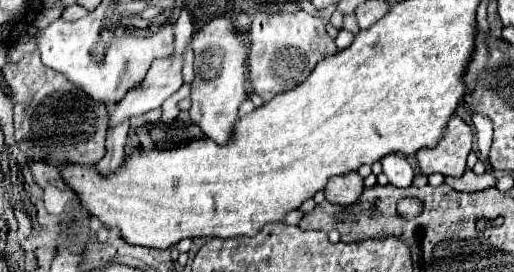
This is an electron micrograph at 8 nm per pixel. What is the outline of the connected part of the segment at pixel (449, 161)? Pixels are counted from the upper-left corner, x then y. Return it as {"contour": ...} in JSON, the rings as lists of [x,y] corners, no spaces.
{"contour":[[[452,115],[446,133],[434,149],[420,149],[416,153],[420,171],[424,175],[442,173],[460,177],[466,171],[466,157],[472,151],[472,127],[466,125],[458,115]]]}

